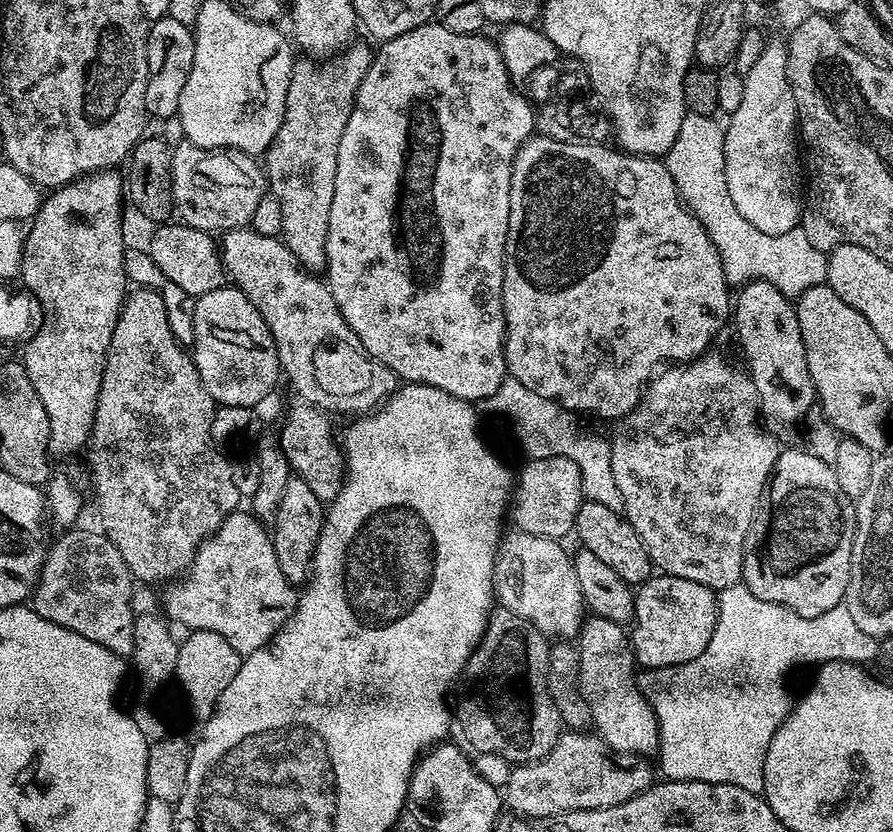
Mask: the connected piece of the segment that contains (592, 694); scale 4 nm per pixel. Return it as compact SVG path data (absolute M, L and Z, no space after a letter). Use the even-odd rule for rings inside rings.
M589 615L580 627L578 647L580 649L580 689L582 698L586 698L590 706L595 735L603 738L615 752L651 757L651 752L653 755L659 749L660 731L654 710L648 705L648 699L640 693L640 688L636 684L638 665L625 625L610 622L610 618Z

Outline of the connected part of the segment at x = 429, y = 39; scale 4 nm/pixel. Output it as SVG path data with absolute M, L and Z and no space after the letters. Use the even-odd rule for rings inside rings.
M429 22L418 26L414 30L406 30L406 34L398 34L398 38L383 41L375 49L370 70L366 70L366 78L356 95L354 106L350 110L350 118L346 118L346 130L342 130L342 142L338 142L338 170L334 174L334 194L336 200L330 202L330 226L326 234L326 283L342 318L347 322L348 329L362 342L362 346L371 356L378 358L378 362L385 364L401 381L410 384L425 384L434 386L438 390L446 390L459 400L469 402L486 402L491 398L498 386L508 376L508 367L504 357L504 307L502 306L502 278L504 277L504 251L506 250L506 234L510 226L510 178L512 177L512 163L520 147L526 143L537 131L537 113L532 112L532 104L524 97L525 93L517 88L510 73L506 70L506 62L502 62L502 54L495 43L492 44L484 34L467 36L454 34L454 30L446 30L446 26Z

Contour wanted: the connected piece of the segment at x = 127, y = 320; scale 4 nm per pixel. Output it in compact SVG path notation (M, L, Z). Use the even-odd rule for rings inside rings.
M137 287L135 290L129 291L120 311L118 322L114 326L114 334L110 338L110 350L106 354L106 366L102 374L102 390L98 390L98 406L94 410L92 437L89 438L86 445L86 453L88 452L88 468L92 471L92 488L96 491L96 508L100 511L101 525L99 524L99 527L104 535L110 538L110 542L114 542L114 546L118 546L118 554L126 562L128 569L132 571L133 581L140 583L141 580L144 584L156 584L159 580L167 581L177 574L187 572L194 554L200 548L200 543L216 532L227 516L241 507L242 498L238 494L238 490L234 490L234 482L230 478L232 466L229 457L212 442L212 423L217 407L216 401L212 399L206 386L202 386L202 378L198 374L189 349L181 345L173 331L170 330L163 297L152 289Z

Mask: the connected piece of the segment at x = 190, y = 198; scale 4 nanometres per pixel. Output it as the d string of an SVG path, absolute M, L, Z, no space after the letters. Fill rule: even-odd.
M187 142L172 149L172 202L178 216L180 212L179 219L192 228L201 228L209 234L223 234L233 228L251 225L254 209L265 191L266 173L255 156L233 148L203 148Z

